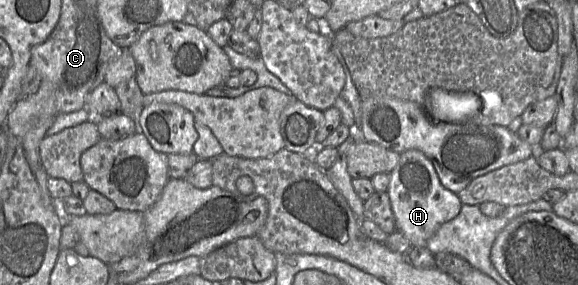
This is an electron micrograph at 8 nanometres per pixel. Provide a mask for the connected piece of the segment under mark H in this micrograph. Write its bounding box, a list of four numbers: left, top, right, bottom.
[386,149,463,247]

